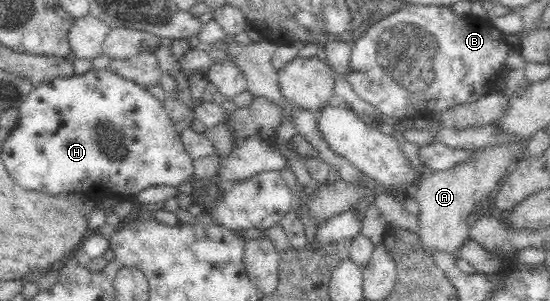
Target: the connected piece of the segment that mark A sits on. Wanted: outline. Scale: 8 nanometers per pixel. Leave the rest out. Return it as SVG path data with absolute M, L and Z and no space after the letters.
M488 147L488 149L476 150L476 159L466 161L462 165L456 165L445 171L436 171L424 179L419 179L418 189L416 189L416 198L420 212L418 213L417 235L422 248L432 255L434 252L444 252L448 255L455 253L463 248L466 241L469 240L470 215L473 208L485 200L486 197L499 185L499 182L505 177L507 168L517 159L517 155L511 152L511 147Z

